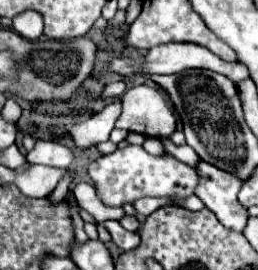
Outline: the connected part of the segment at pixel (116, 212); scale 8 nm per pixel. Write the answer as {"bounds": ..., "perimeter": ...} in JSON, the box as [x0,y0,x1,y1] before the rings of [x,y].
{"bounds":[73,183,125,223],"perimeter":[[[77,183],[73,187],[75,199],[79,203],[81,209],[85,209],[89,215],[93,215],[97,219],[97,223],[103,223],[107,220],[121,219],[125,215],[125,211],[121,207],[105,207],[97,197],[95,197],[95,189],[89,183]]]}

